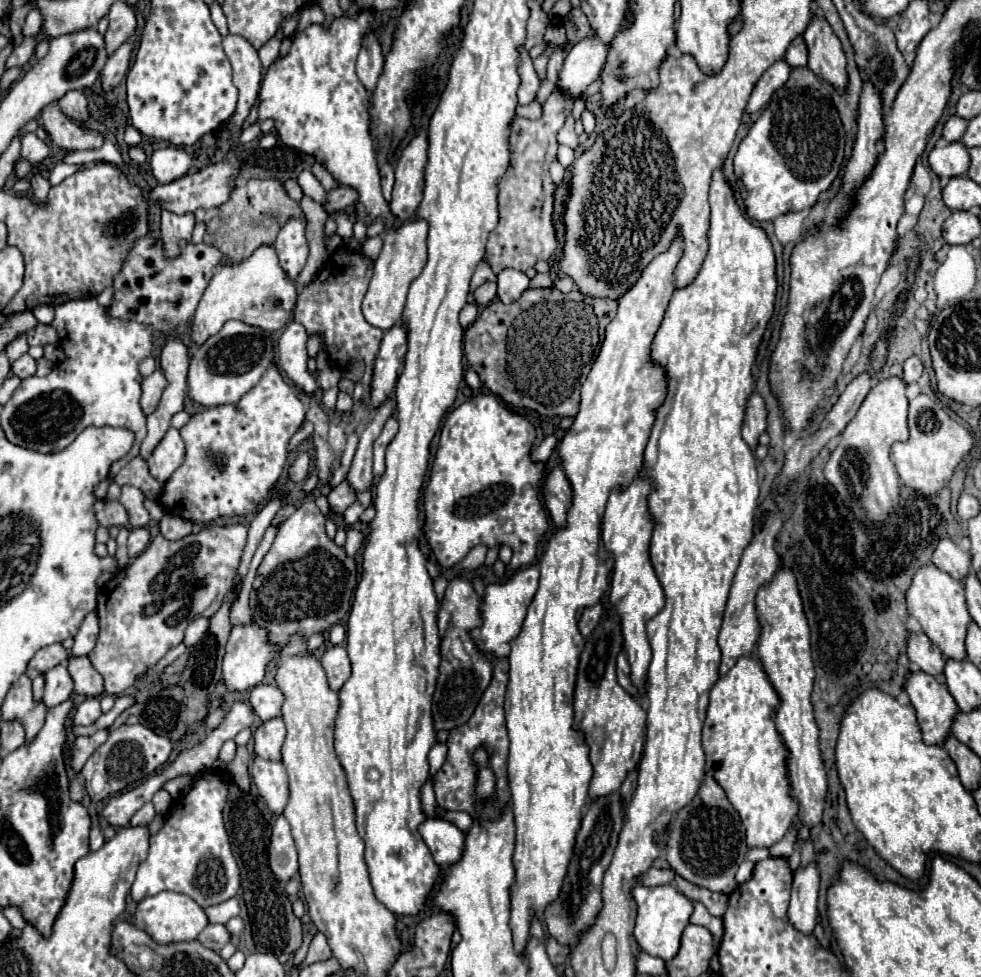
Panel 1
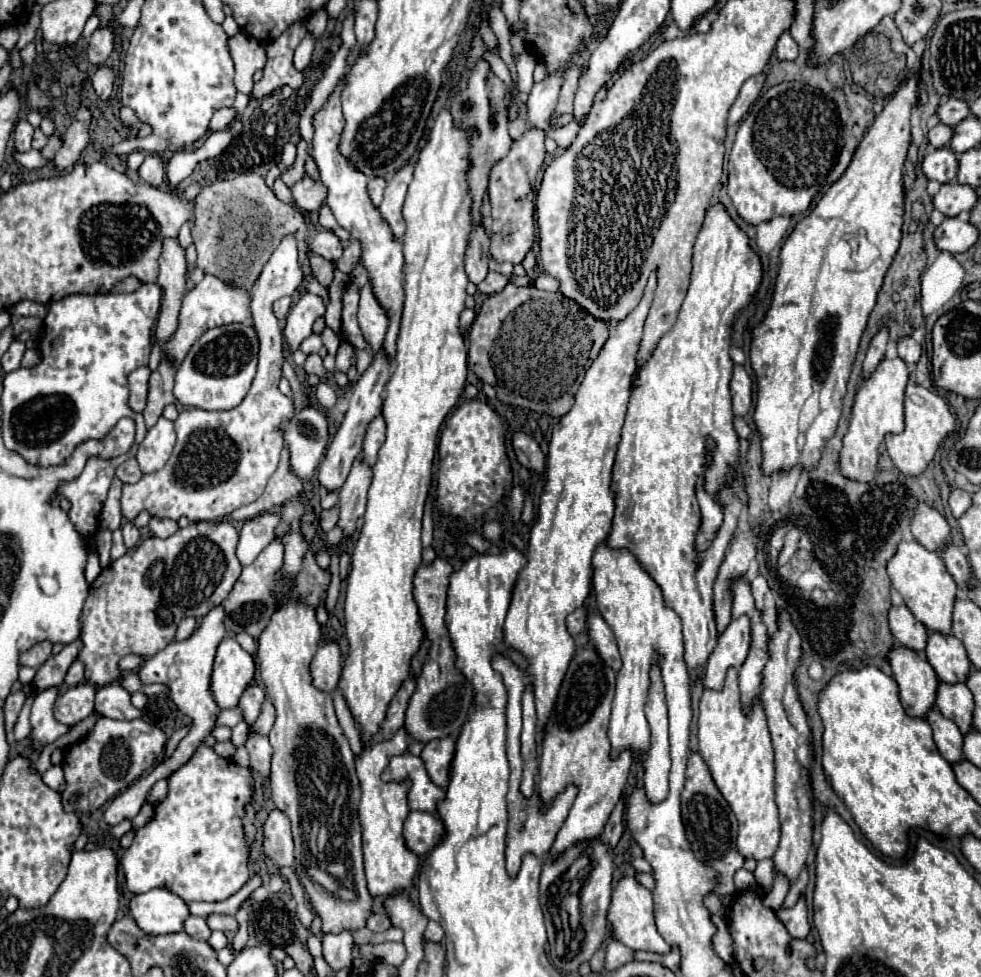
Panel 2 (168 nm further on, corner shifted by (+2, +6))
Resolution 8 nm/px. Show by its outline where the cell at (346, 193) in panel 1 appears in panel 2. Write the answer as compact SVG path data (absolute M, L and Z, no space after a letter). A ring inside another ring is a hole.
M302 178L294 186L290 186L292 200L300 210L318 212L320 202L326 200L326 188L322 182L314 182L310 178Z

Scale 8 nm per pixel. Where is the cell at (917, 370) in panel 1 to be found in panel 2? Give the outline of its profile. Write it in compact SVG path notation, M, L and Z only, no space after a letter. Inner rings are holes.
M904 336L898 340L898 356L906 364L914 364L920 358L920 344L912 336Z

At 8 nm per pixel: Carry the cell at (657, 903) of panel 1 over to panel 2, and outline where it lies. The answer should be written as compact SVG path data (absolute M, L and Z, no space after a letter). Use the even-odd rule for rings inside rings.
M624 876L618 880L616 888L612 890L612 902L610 902L606 918L610 924L610 934L624 946L632 950L646 950L646 952L656 952L656 954L670 952L670 944L658 934L656 924L654 924L652 892L648 892L642 884L638 884L634 876Z

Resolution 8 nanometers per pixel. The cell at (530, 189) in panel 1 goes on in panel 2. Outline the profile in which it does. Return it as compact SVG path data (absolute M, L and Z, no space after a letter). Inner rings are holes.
M528 128L524 136L516 142L510 154L492 170L490 176L490 206L492 206L492 244L490 254L492 258L502 262L520 264L528 250L536 240L536 224L534 224L534 176L544 162L544 132Z

